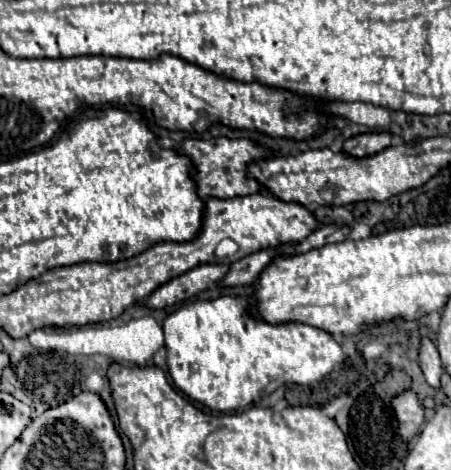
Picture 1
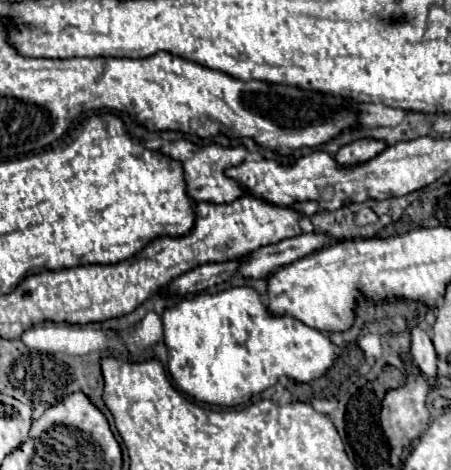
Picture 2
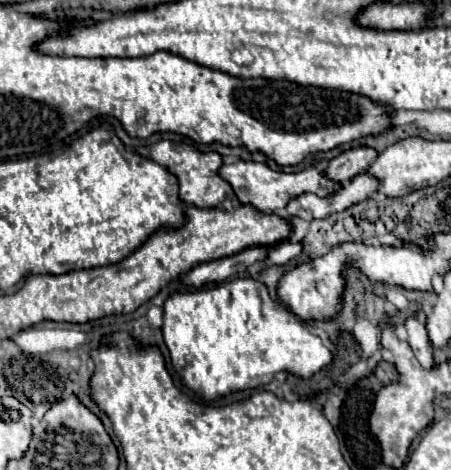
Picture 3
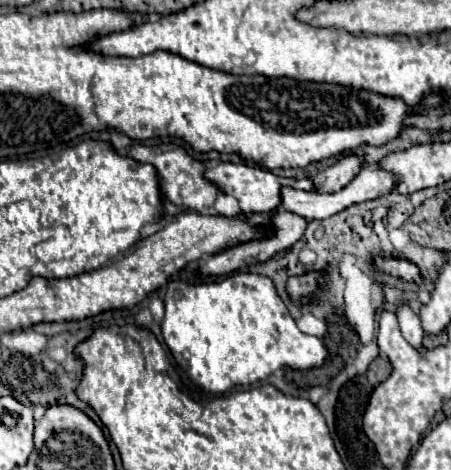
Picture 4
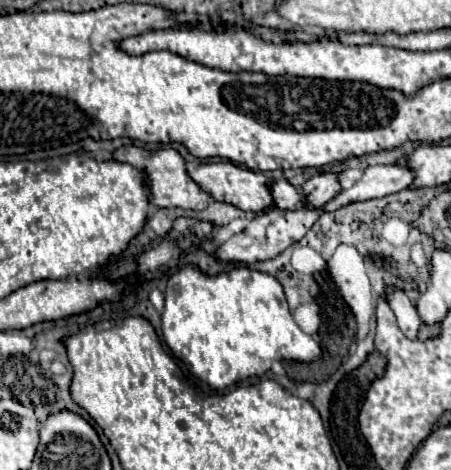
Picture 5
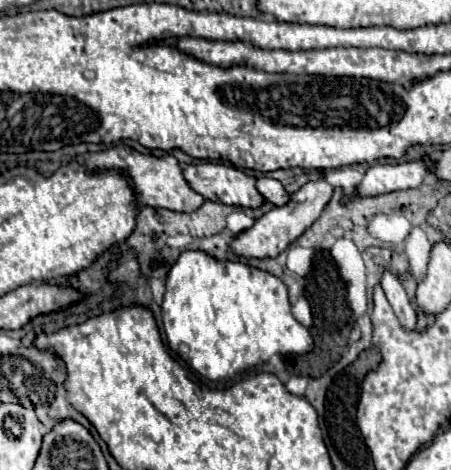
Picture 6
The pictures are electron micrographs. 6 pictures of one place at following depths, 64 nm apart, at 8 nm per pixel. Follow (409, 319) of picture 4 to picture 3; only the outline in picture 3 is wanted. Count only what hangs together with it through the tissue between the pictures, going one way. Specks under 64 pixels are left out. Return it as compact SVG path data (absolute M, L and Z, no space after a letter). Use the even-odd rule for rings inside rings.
M410 318L404 322L404 328L408 332L408 344L416 356L416 360L426 368L432 370L434 368L434 358L432 358L432 344L428 338L428 332L424 328L424 324L420 324L416 318Z

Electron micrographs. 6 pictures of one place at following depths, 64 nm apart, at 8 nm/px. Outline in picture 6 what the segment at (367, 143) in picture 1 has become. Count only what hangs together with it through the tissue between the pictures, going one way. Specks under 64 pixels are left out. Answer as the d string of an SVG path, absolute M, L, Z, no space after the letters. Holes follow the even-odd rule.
M324 178L306 182L298 192L294 192L292 200L284 208L272 208L270 212L262 214L258 220L254 220L254 224L248 230L240 232L230 242L230 250L236 256L244 256L244 258L274 258L274 256L278 256L290 244L294 244L318 220L324 206L332 198L332 192L334 192L334 186L328 184Z

